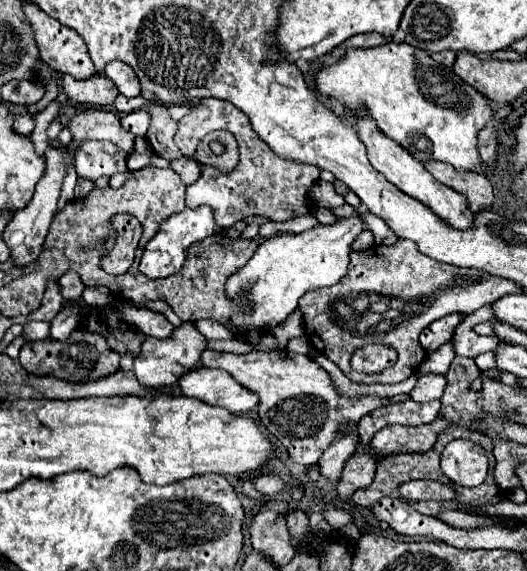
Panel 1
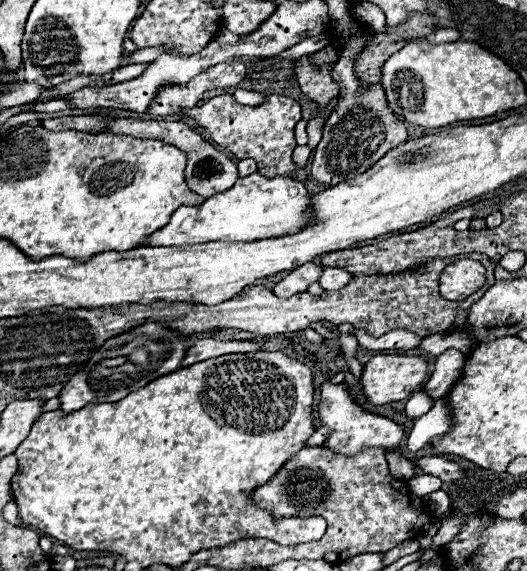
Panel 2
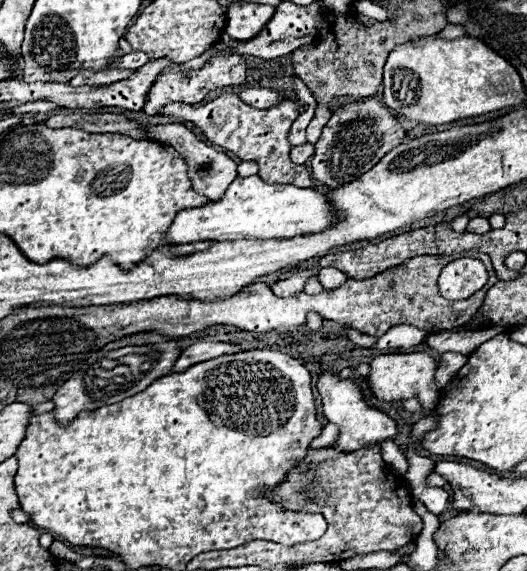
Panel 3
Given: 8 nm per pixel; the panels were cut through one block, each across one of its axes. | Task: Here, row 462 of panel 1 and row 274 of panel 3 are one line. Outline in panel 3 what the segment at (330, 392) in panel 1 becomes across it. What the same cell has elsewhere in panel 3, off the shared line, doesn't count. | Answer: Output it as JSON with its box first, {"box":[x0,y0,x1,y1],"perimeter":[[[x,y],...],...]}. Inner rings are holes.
{"box":[270,270,316,298],"perimeter":[[[300,270],[298,276],[292,276],[292,278],[288,278],[288,280],[274,282],[270,288],[272,288],[272,292],[274,292],[276,296],[286,298],[286,296],[292,296],[292,294],[296,294],[296,292],[302,292],[302,290],[304,290],[304,282],[306,282],[310,276],[316,276],[316,274],[310,272],[310,270]]]}

